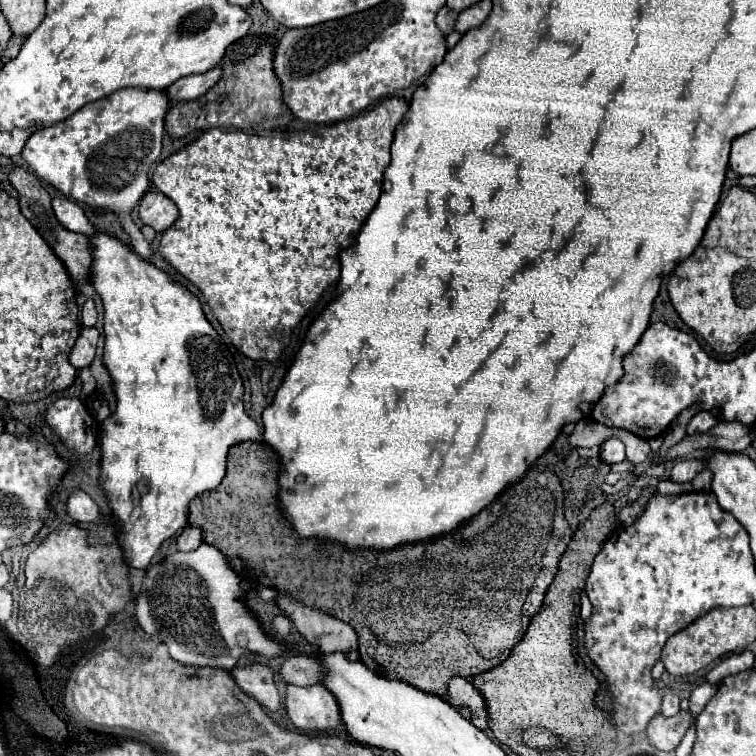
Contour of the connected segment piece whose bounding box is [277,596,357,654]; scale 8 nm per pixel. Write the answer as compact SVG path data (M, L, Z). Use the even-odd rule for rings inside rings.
M279 596L277 604L291 616L301 636L321 654L357 650L357 632L349 624L303 604L295 604L287 596Z

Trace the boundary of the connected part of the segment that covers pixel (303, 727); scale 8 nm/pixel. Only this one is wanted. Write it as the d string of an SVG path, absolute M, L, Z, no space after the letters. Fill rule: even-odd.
M323 684L287 686L285 710L293 726L301 732L335 730L341 724L339 702Z

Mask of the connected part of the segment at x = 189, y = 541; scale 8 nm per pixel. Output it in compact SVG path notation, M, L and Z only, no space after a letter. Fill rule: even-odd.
M185 526L183 532L181 532L181 536L177 538L177 550L181 550L181 552L189 552L189 550L199 548L201 542L203 542L203 538L201 538L199 528Z

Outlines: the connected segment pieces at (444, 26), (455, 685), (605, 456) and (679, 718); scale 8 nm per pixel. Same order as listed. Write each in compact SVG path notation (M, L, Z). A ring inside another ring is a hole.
M443 8L439 14L437 14L437 26L439 26L439 30L447 36L447 34L451 34L453 30L455 30L455 24L457 24L457 14L453 12L453 10L449 10L449 8Z
M453 676L449 682L449 692L447 692L447 702L451 706L467 704L473 712L473 718L479 718L479 728L487 728L489 712L487 712L487 702L483 700L481 692L463 676Z
M607 440L601 446L601 460L615 464L615 462L623 462L625 460L625 444L621 440Z
M681 710L677 716L671 716L671 718L665 718L659 714L647 726L649 740L665 752L675 750L681 738L685 736L685 732L689 730L691 720L693 720L693 714L689 710Z

